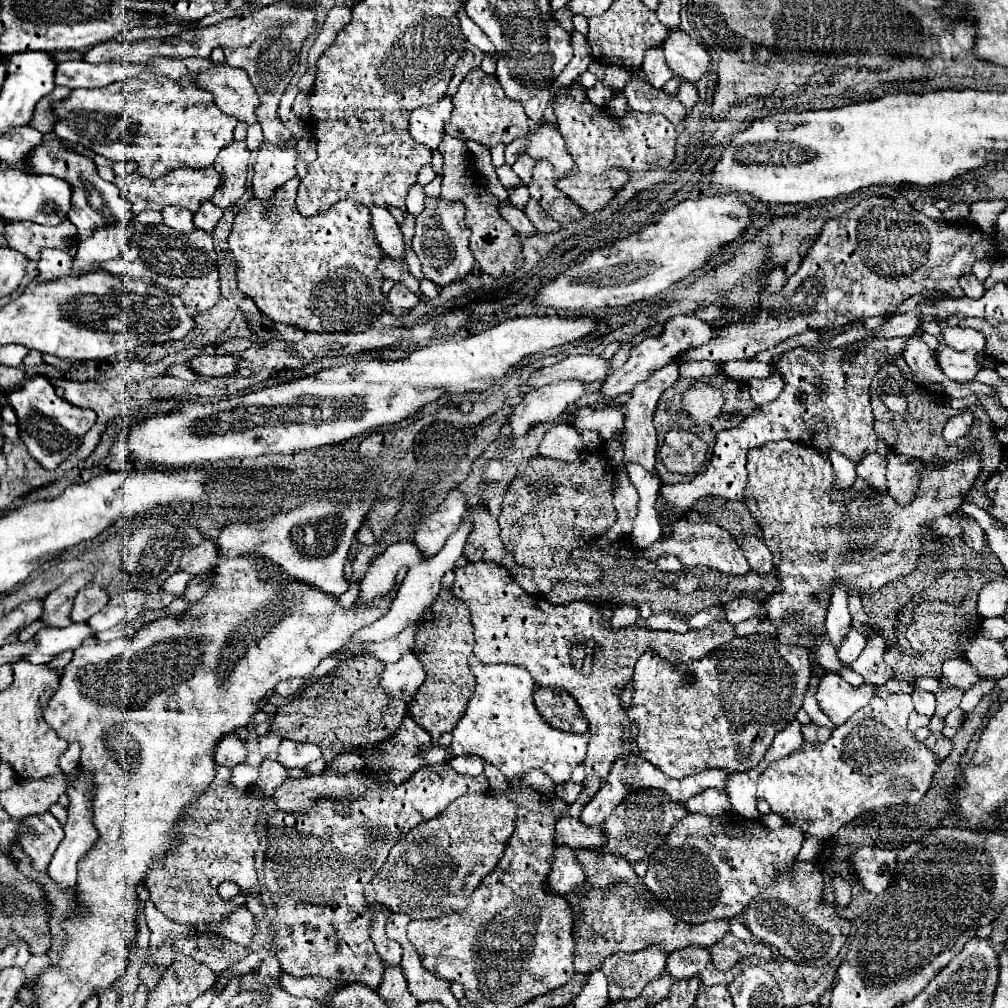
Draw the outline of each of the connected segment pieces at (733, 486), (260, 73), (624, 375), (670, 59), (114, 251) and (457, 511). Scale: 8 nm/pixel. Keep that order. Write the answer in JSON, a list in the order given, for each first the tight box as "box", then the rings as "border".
[{"box":[660,337,910,537],"border":[[[910,337],[872,341],[850,361],[844,359],[842,349],[810,353],[804,347],[798,347],[780,355],[772,363],[772,369],[778,369],[784,379],[784,389],[778,399],[758,407],[738,427],[720,431],[716,435],[712,459],[708,461],[708,467],[702,475],[696,475],[690,483],[684,485],[660,485],[660,497],[666,507],[660,521],[662,537],[670,535],[674,523],[702,497],[718,495],[724,499],[742,499],[742,491],[748,482],[746,457],[752,447],[760,447],[768,441],[788,439],[806,443],[808,447],[832,447],[844,453],[854,463],[866,451],[874,451],[876,433],[870,407],[870,385],[882,363],[892,363],[896,357],[902,357],[908,339]]]},{"box":[82,1,318,145],"border":[[[278,1],[270,7],[262,7],[252,11],[244,17],[228,17],[222,19],[216,25],[210,25],[186,31],[172,39],[150,39],[150,41],[136,41],[132,45],[124,45],[118,41],[106,41],[90,47],[82,61],[88,63],[144,63],[154,57],[174,57],[174,59],[186,59],[186,57],[208,58],[211,51],[223,46],[225,60],[228,65],[244,69],[254,83],[262,105],[258,107],[258,123],[262,125],[264,137],[268,143],[284,145],[292,139],[292,133],[284,127],[284,123],[278,117],[278,101],[292,81],[292,77],[298,71],[298,59],[302,41],[314,33],[318,15],[316,15],[318,3],[294,3],[294,1]]]},{"box":[600,315,718,403],"border":[[[678,315],[678,317],[670,319],[670,321],[664,325],[664,329],[662,329],[660,335],[656,335],[656,337],[644,337],[644,341],[642,341],[638,347],[634,347],[634,349],[630,351],[630,357],[628,357],[628,361],[624,363],[624,367],[618,369],[618,371],[614,371],[614,373],[604,381],[604,385],[602,385],[602,389],[600,389],[600,403],[608,403],[608,401],[610,401],[610,403],[616,403],[614,399],[624,397],[624,395],[630,395],[632,389],[636,387],[636,383],[646,381],[646,379],[648,379],[652,373],[656,373],[658,369],[662,369],[662,367],[666,367],[666,365],[670,365],[670,363],[676,363],[678,357],[680,357],[682,353],[686,353],[688,349],[700,347],[700,345],[704,345],[704,343],[716,339],[716,335],[718,335],[718,329],[714,329],[712,325],[708,325],[706,321],[702,321],[702,319],[694,317],[694,315]]]},{"box":[662,31,710,83],"border":[[[670,31],[670,39],[662,45],[666,63],[674,71],[674,75],[682,77],[684,81],[698,83],[702,75],[710,69],[710,55],[704,47],[700,47],[690,35],[684,31]]]},{"box":[74,225,130,275],"border":[[[110,225],[94,231],[88,239],[78,243],[78,253],[76,253],[76,267],[74,273],[82,275],[88,271],[100,271],[102,261],[116,259],[120,255],[122,243],[128,241],[130,227],[122,225]]]},{"box":[414,489,466,555],"border":[[[452,489],[448,497],[436,507],[436,511],[416,527],[414,543],[420,547],[424,555],[438,553],[446,539],[458,529],[458,523],[464,517],[464,513],[466,513],[464,493]]]}]

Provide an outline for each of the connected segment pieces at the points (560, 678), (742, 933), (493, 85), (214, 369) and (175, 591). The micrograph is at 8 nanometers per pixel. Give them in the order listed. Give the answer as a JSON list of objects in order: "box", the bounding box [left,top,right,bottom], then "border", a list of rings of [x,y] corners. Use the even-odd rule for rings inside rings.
[{"box":[452,563,734,779],"border":[[[468,563],[464,567],[454,569],[454,573],[456,573],[456,581],[452,585],[454,595],[466,601],[472,613],[472,625],[474,625],[474,637],[476,637],[474,655],[482,663],[510,663],[510,665],[524,667],[532,673],[536,685],[568,691],[580,705],[590,727],[590,745],[584,759],[586,775],[596,775],[602,779],[606,779],[606,775],[610,773],[614,761],[618,759],[618,751],[630,751],[630,743],[626,743],[626,739],[632,739],[630,725],[634,721],[630,721],[630,717],[626,715],[626,709],[620,701],[620,693],[626,689],[626,683],[632,681],[634,663],[638,661],[638,657],[644,655],[646,651],[654,651],[664,661],[672,665],[682,665],[682,663],[692,663],[696,659],[706,657],[716,647],[734,639],[734,625],[728,621],[720,621],[704,629],[692,629],[686,633],[646,631],[644,627],[624,627],[618,631],[604,629],[602,617],[592,603],[576,601],[568,605],[550,605],[548,601],[544,601],[542,595],[538,597],[528,595],[516,581],[508,577],[508,573],[504,575],[502,569],[494,567],[494,563]],[[576,639],[594,641],[594,643],[580,647]]]},{"box":[730,917,762,943],"border":[[[734,917],[734,919],[730,921],[730,925],[732,925],[730,931],[732,931],[738,939],[742,939],[742,941],[756,941],[756,943],[762,943],[760,939],[756,939],[756,937],[754,937],[746,927],[744,927],[744,923],[742,923],[738,917]]]},{"box":[446,69,530,149],"border":[[[472,69],[468,73],[452,99],[452,105],[452,121],[446,125],[446,133],[450,137],[462,141],[476,141],[486,149],[494,149],[498,143],[508,145],[514,139],[526,137],[530,131],[528,115],[524,113],[522,105],[514,99],[508,99],[496,77],[488,77],[482,69]]]},{"box":[190,355,242,377],"border":[[[196,355],[190,361],[190,369],[200,373],[202,377],[220,377],[232,375],[242,361],[240,355]]]},{"box":[162,569,192,597],"border":[[[178,569],[176,573],[172,573],[172,575],[164,581],[162,591],[164,591],[164,593],[170,593],[170,595],[174,595],[174,597],[180,597],[180,595],[184,593],[184,589],[189,585],[190,579],[192,579],[190,573]]]}]

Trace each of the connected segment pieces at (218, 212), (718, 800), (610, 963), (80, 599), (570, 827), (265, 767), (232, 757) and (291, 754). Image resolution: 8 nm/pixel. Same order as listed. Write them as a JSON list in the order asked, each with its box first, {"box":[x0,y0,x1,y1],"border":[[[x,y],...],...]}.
[{"box":[194,201,222,233],"border":[[[210,201],[210,203],[202,203],[202,207],[194,215],[194,225],[206,233],[212,233],[220,219],[222,219],[222,209],[214,207],[214,203]]]},{"box":[684,787,730,815],"border":[[[710,787],[706,791],[702,791],[700,795],[688,799],[688,803],[684,803],[688,807],[688,811],[692,813],[700,813],[700,815],[724,815],[730,811],[730,801],[726,799],[726,793],[722,789]]]},{"box":[602,947,666,1001],"border":[[[648,947],[638,953],[618,953],[602,963],[602,973],[608,979],[610,1001],[636,999],[642,989],[658,979],[664,971],[666,953],[658,947]]]},{"box":[70,585,108,623],"border":[[[88,585],[86,589],[80,589],[74,597],[74,605],[70,609],[70,619],[74,623],[88,621],[94,613],[98,613],[106,603],[108,603],[108,593],[102,591],[100,587]]]},{"box":[554,817,602,849],"border":[[[560,817],[554,825],[554,843],[568,845],[572,849],[594,849],[602,843],[602,831],[588,831],[576,817]]]},{"box":[256,761,286,791],"border":[[[262,761],[262,765],[260,765],[260,777],[258,777],[258,781],[256,781],[256,785],[260,787],[260,789],[264,789],[264,791],[268,791],[268,789],[274,789],[274,787],[278,787],[282,781],[286,781],[286,769],[280,765],[280,763],[276,763],[276,761]]]},{"box":[216,735,248,767],"border":[[[228,735],[216,747],[216,763],[218,765],[226,765],[226,767],[240,765],[246,761],[246,755],[248,755],[248,751],[244,747],[244,741],[238,739],[238,735]]]},{"box":[278,739,322,769],"border":[[[284,739],[278,749],[278,761],[286,769],[296,769],[296,767],[302,769],[320,757],[322,757],[320,749],[314,743],[296,743],[296,741]]]}]

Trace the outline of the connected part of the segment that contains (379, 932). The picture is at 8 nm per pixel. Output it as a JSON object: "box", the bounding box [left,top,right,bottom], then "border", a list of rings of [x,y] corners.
{"box":[370,907,402,967],"border":[[[372,907],[372,911],[374,911],[374,927],[372,927],[372,933],[370,935],[374,939],[374,945],[376,945],[378,955],[384,961],[384,967],[400,965],[402,947],[396,941],[390,941],[386,937],[386,933],[384,933],[384,927],[386,927],[386,911],[382,907]]]}

